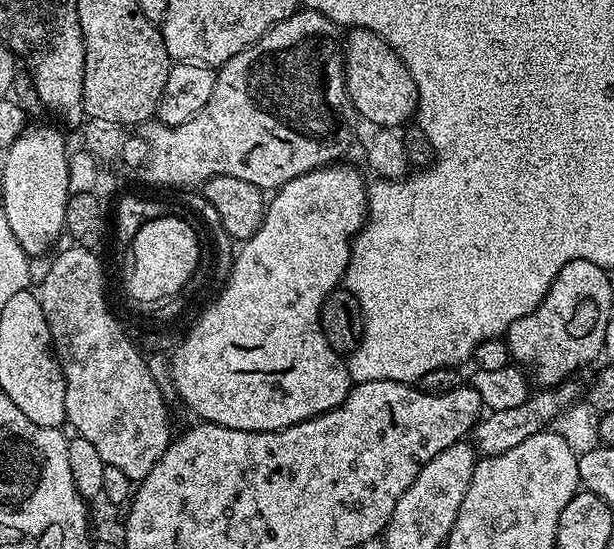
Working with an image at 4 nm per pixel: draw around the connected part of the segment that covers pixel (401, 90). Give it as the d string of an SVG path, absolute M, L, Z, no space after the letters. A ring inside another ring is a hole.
M350 34L344 38L344 61L346 64L346 87L359 119L392 126L405 127L405 122L415 117L418 108L418 89L410 81L408 68L402 65L396 52L380 35Z

